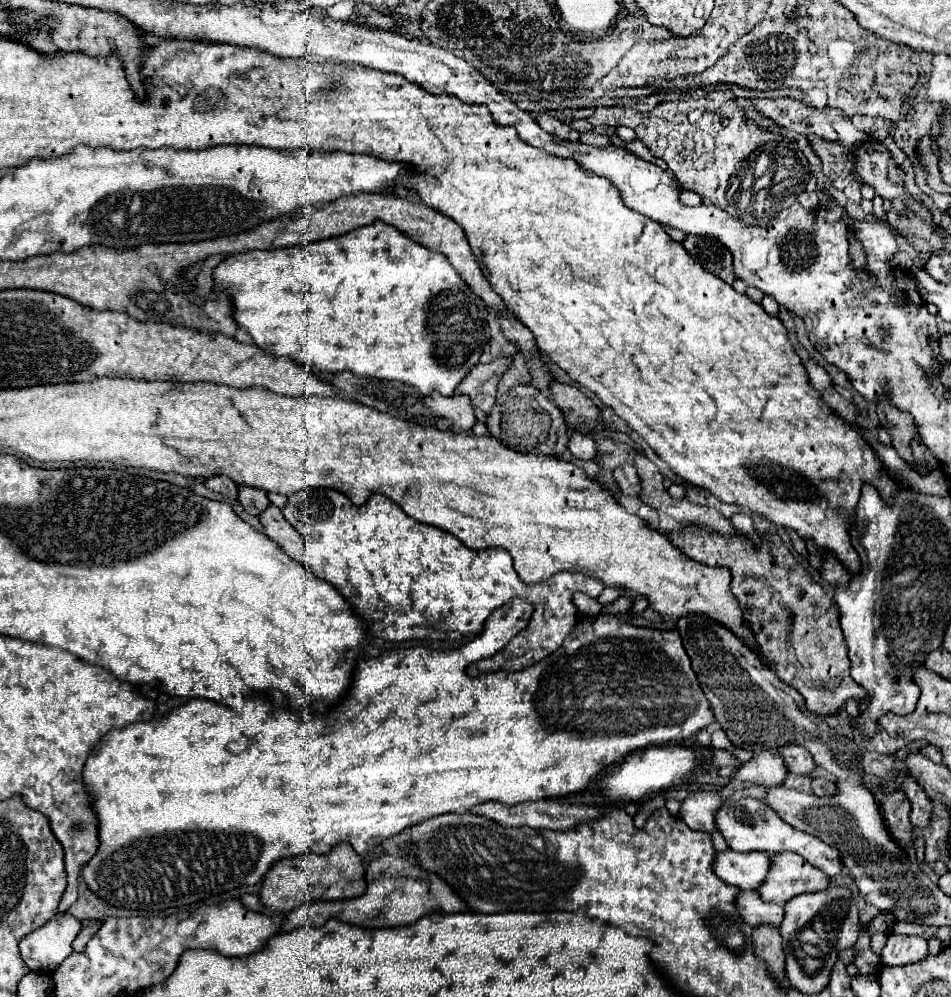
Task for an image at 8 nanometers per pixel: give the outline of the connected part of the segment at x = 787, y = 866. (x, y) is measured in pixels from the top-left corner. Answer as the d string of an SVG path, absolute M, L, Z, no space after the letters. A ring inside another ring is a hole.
M776 853L768 879L764 879L758 893L764 901L784 905L802 893L816 893L830 887L830 877L812 867L796 853Z

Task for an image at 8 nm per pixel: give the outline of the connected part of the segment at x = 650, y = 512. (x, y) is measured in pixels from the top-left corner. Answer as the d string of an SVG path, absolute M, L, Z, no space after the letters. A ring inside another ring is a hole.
M643 504L639 508L637 515L643 519L651 528L657 529L659 527L658 511L652 509L652 507Z

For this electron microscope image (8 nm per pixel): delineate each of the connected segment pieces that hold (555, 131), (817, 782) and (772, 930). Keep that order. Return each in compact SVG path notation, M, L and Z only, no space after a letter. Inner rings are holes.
M540 113L538 115L538 123L542 125L542 129L546 133L552 133L552 135L556 135L560 139L566 139L566 141L570 139L570 127L564 125L560 119L556 119L556 117L548 115L548 113Z
M816 777L816 779L812 779L812 791L814 791L816 797L834 795L836 793L836 783L828 781L826 777Z
M772 925L756 927L752 933L752 943L754 943L756 957L760 957L770 967L770 973L776 975L778 981L786 981L782 937L778 933L778 927Z

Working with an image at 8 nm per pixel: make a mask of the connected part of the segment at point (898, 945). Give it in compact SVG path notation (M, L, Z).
M890 935L880 957L882 957L882 963L888 967L902 967L908 963L918 963L928 957L928 943L922 937Z

